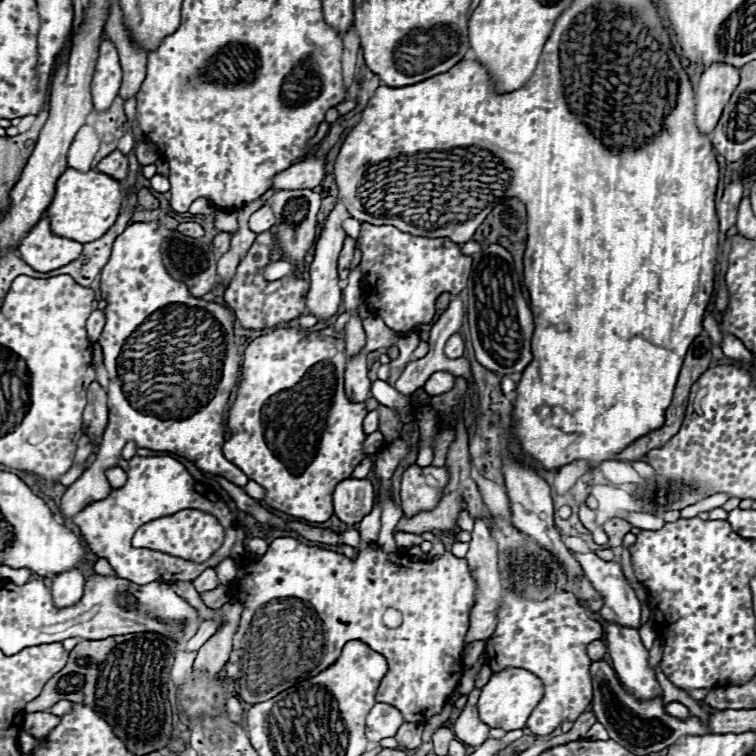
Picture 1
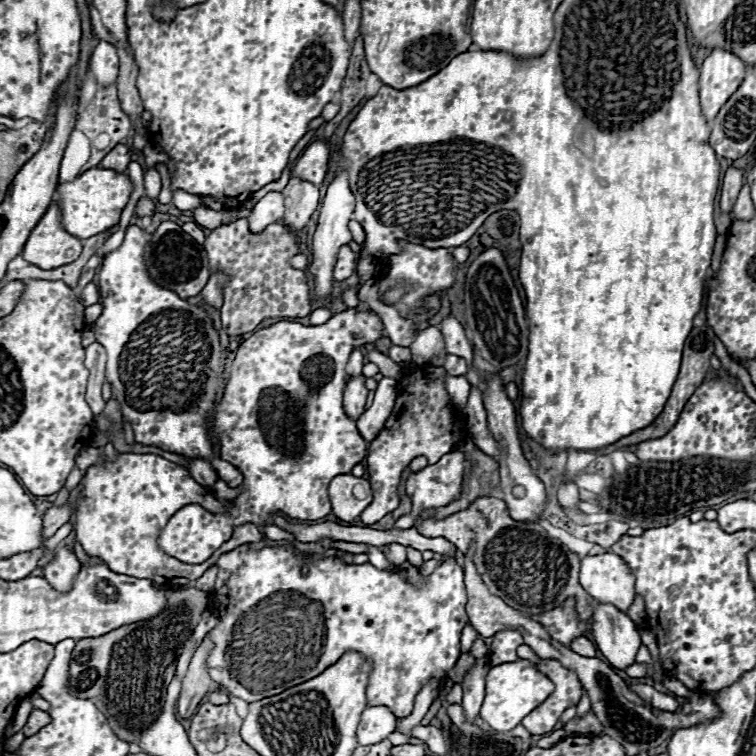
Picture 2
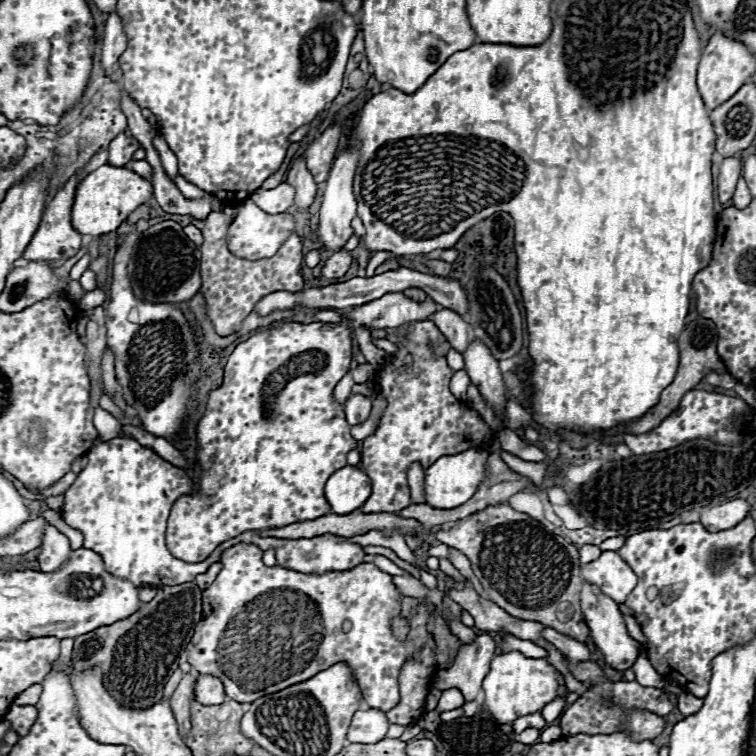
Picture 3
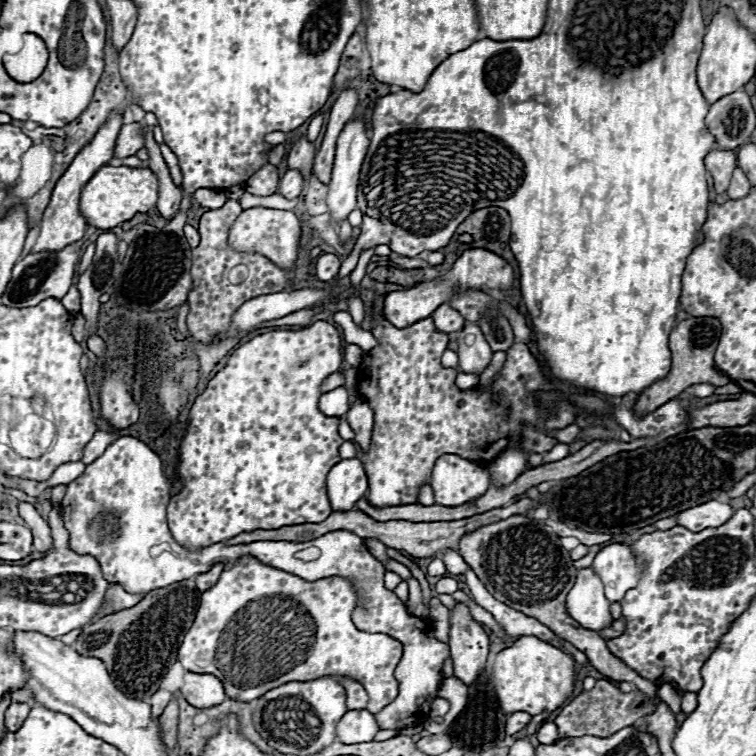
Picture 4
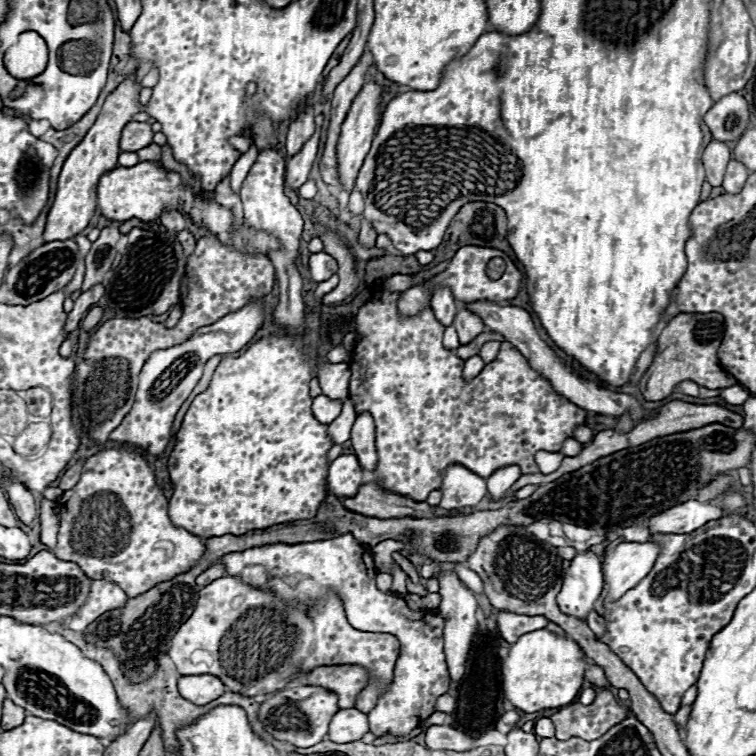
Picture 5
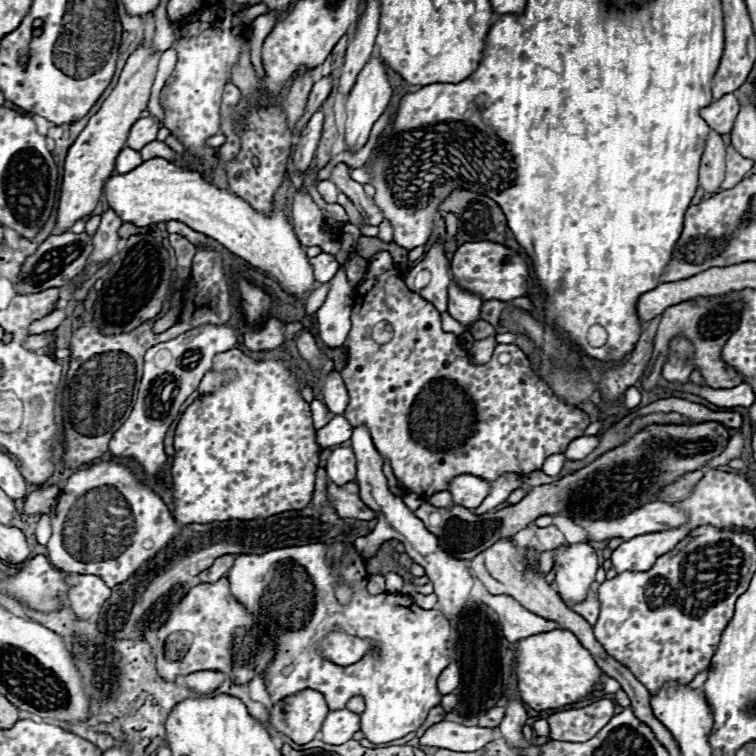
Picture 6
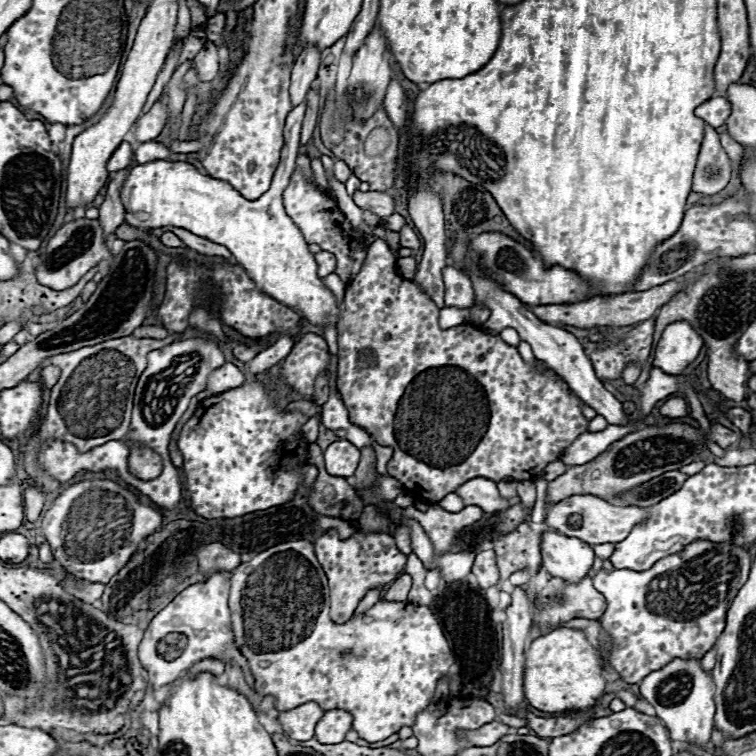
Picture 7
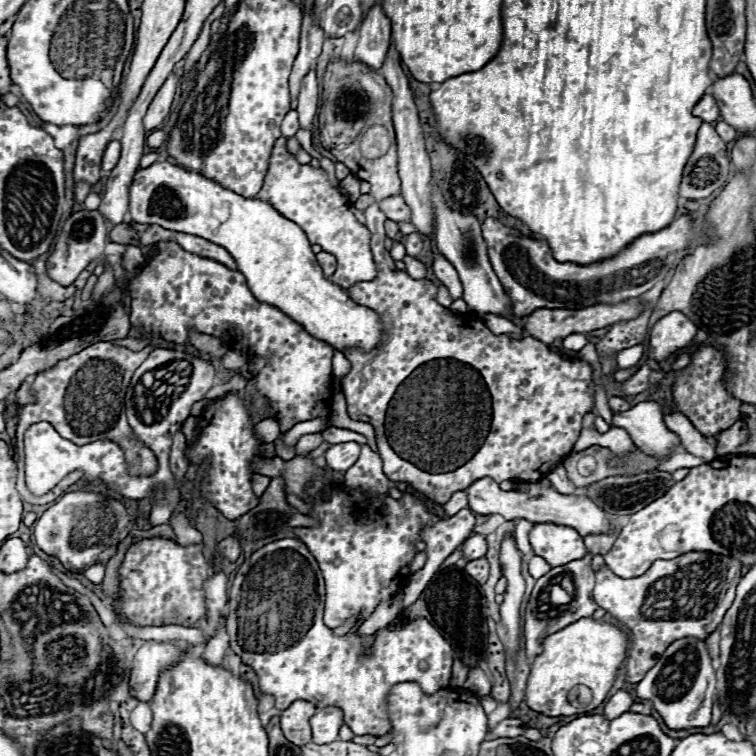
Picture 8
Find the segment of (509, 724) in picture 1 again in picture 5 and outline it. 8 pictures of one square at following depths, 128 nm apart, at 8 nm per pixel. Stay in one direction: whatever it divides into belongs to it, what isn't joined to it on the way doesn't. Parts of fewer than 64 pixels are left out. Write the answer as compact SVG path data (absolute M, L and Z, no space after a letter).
M546 628L526 632L510 648L502 666L506 700L522 712L540 712L546 708L566 706L580 694L586 670L586 656L572 638L560 638Z

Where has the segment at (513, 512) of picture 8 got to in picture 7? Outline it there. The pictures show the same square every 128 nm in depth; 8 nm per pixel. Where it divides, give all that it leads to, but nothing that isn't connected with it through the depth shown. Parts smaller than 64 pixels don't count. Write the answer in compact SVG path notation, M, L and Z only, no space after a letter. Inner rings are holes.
M474 478L464 482L456 494L464 500L466 506L478 506L484 512L500 512L500 510L508 510L512 504L510 500L502 498L496 482L488 480L488 478ZM576 494L576 496L564 498L556 504L548 504L544 524L548 524L550 528L554 528L566 536L576 536L588 544L606 544L606 542L616 544L616 542L622 542L630 534L630 530L646 518L646 514L648 514L646 508L638 508L638 506L620 508L620 506L612 506L592 494Z

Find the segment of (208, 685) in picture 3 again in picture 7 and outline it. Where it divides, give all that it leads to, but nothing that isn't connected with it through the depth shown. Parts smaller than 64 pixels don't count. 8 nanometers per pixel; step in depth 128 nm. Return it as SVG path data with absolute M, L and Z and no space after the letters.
M206 658L206 660L200 660L196 662L190 670L190 674L200 674L200 672L210 672L214 676L220 676L224 672L224 660L218 660L218 658Z

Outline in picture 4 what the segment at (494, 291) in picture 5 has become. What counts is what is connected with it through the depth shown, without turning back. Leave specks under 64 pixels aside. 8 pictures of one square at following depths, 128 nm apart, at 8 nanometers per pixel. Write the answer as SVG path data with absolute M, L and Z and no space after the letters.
M464 250L462 256L454 262L452 270L428 280L428 282L420 282L418 286L400 290L400 292L390 292L384 300L384 318L390 320L396 328L404 328L410 326L422 318L428 318L440 304L448 302L448 298L452 298L454 294L458 294L460 290L508 290L514 284L514 272L512 266L498 254L492 254L490 250Z

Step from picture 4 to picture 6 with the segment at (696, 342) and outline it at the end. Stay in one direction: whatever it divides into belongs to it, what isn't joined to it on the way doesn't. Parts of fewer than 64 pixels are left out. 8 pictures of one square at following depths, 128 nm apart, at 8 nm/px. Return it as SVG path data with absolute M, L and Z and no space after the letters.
M698 296L694 300L686 300L680 302L676 306L670 306L660 320L656 338L654 338L654 354L652 360L648 364L646 374L642 376L642 388L644 390L652 390L660 384L660 372L662 372L662 364L668 356L668 344L674 336L684 334L696 348L694 354L694 368L698 368L704 376L704 382L712 388L734 388L738 384L744 382L742 374L736 372L732 366L728 366L722 360L722 348L728 342L730 334L736 330L736 326L740 324L740 314L744 310L742 302L720 302L720 296Z

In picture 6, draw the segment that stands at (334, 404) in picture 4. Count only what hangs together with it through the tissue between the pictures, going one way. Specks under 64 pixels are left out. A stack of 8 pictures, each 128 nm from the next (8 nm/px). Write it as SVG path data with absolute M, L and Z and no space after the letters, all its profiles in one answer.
M312 400L310 402L310 408L312 408L312 416L314 416L314 428L320 430L322 426L326 426L334 416L330 414L330 410L324 406L322 400Z

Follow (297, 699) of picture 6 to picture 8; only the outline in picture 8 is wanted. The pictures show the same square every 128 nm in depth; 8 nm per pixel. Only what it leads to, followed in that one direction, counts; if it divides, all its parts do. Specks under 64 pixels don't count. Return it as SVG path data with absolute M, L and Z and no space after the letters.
M296 700L282 712L282 732L292 744L306 746L312 740L312 732L308 726L308 718L312 718L312 714L316 714L316 706L306 700Z

